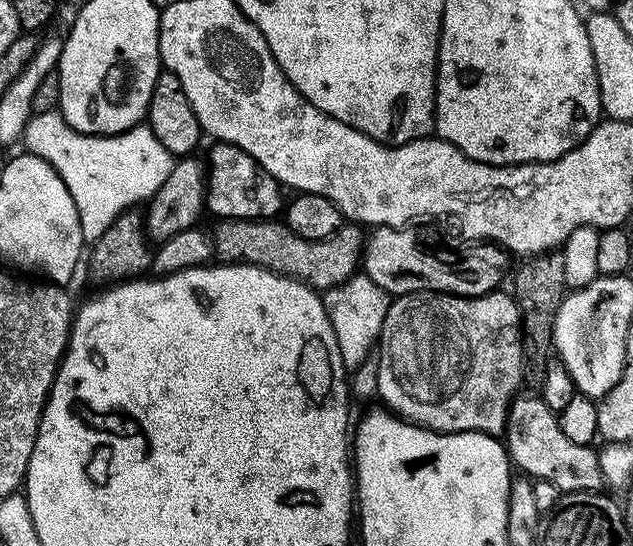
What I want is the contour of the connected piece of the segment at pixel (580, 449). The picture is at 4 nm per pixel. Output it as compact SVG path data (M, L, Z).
M557 415L552 418L524 418L522 424L522 465L517 469L519 473L534 480L552 482L552 486L556 486L562 494L594 494L598 487L603 487L598 452L591 445L571 442L564 435L564 430L560 430Z

